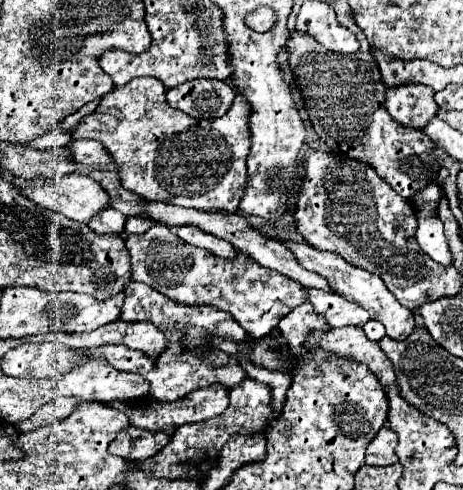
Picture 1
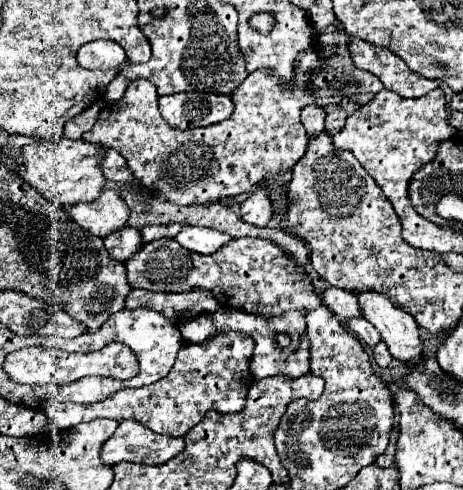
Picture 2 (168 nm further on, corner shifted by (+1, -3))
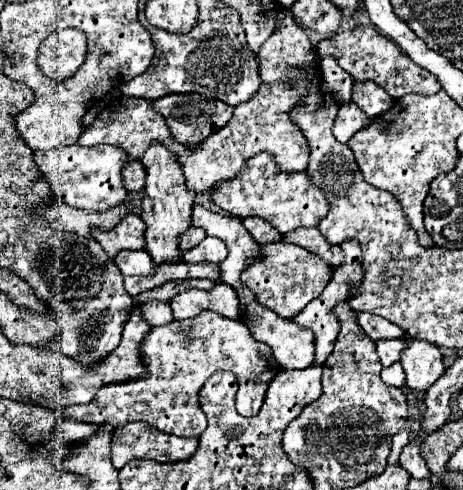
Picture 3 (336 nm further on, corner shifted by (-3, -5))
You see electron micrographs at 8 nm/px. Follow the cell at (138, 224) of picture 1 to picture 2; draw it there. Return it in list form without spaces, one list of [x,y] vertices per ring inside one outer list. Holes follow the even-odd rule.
[[[168,224],[168,226],[146,226],[142,228],[142,240],[154,242],[160,238],[176,238],[176,234],[182,230],[182,224]]]

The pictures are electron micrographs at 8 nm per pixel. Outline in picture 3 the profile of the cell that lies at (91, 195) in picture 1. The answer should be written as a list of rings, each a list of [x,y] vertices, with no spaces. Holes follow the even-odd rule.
[[[128,212],[114,228],[102,230],[92,228],[92,238],[102,244],[106,254],[114,258],[120,250],[142,250],[144,248],[144,222],[138,214]]]

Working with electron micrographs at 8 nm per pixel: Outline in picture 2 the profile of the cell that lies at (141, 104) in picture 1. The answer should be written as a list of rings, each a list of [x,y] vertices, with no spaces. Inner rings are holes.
[[[312,46],[302,54],[302,58],[298,60],[298,64],[294,68],[294,76],[288,82],[284,82],[282,78],[276,78],[270,70],[256,70],[232,94],[234,112],[228,120],[206,126],[206,128],[190,128],[190,130],[170,128],[164,122],[164,118],[160,116],[156,86],[152,86],[152,82],[148,82],[148,80],[136,80],[128,86],[126,94],[120,100],[108,102],[100,110],[100,116],[98,116],[94,128],[90,132],[86,132],[82,136],[82,140],[102,144],[104,148],[118,150],[126,158],[128,168],[132,170],[136,180],[142,182],[144,186],[152,188],[154,194],[164,200],[170,200],[170,202],[182,204],[182,206],[216,202],[216,200],[224,202],[238,194],[250,192],[260,182],[270,182],[278,174],[288,172],[304,156],[308,138],[306,138],[306,130],[300,122],[300,112],[304,106],[312,104],[316,98],[314,96],[316,88],[314,88],[312,80],[318,70],[320,70],[320,60]]]

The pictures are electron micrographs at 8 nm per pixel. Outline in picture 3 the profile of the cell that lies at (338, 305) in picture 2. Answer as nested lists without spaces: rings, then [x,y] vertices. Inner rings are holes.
[[[356,312],[356,318],[358,318],[358,324],[362,326],[362,330],[372,338],[372,340],[378,340],[378,338],[402,338],[404,332],[392,324],[390,320],[382,318],[382,316],[374,316],[374,314],[368,314],[368,312]]]

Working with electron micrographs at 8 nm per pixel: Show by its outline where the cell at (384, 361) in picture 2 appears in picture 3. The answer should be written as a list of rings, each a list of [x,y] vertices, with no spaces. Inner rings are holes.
[[[394,362],[386,368],[382,368],[382,380],[390,386],[404,386],[404,372],[402,372],[402,366],[400,362]]]

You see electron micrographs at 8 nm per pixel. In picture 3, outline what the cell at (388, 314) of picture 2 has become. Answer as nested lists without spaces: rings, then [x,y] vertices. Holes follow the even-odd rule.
[[[412,336],[402,338],[406,342],[406,348],[400,354],[400,364],[406,374],[406,384],[414,390],[426,392],[442,374],[442,354],[438,348],[426,340],[418,340]]]

